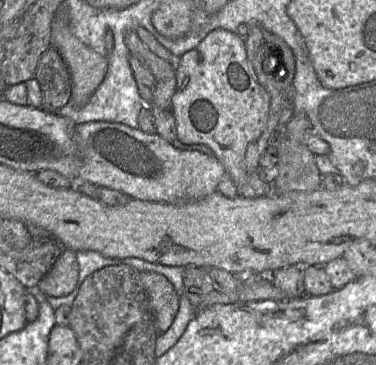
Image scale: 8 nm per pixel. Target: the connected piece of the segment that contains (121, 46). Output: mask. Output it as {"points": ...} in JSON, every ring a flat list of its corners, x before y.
{"points":[[110,32,103,36,103,42,107,47,106,59,108,62,107,73,102,83,93,93,89,101,83,107,76,107,67,103,54,112,71,119,75,124,92,121,121,123,132,128,138,128,138,115,145,103,142,100,131,66,129,64,130,52,125,41,120,42,119,36,113,36]]}

